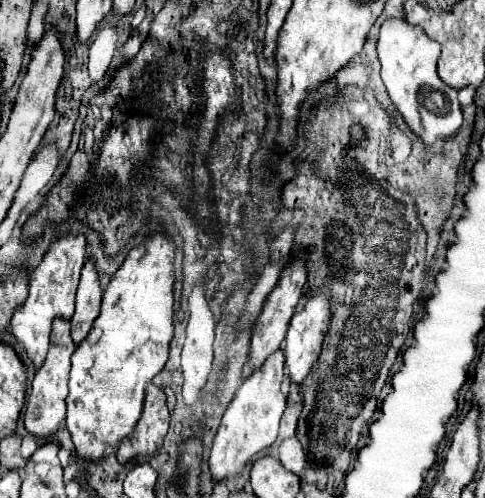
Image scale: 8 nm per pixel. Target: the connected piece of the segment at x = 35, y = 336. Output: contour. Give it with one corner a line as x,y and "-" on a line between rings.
63,236
47,250
43,262
33,270
29,280
29,298
17,308
11,318
11,332
13,336
25,346
25,352
39,370
45,362
49,334
55,318
71,320
75,310
75,292
81,276
81,268
85,264
85,236

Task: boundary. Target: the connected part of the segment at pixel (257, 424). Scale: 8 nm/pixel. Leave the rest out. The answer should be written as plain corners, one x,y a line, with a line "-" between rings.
277,350
269,360
265,360
263,368
253,372
237,390
233,402
229,404
227,412
223,414
221,426
215,434
211,454
209,454
209,470
213,482
229,480
235,476
241,476
251,456
259,454
261,450
269,448
277,438
279,418
285,410
285,396
281,394
281,382
283,382
283,350

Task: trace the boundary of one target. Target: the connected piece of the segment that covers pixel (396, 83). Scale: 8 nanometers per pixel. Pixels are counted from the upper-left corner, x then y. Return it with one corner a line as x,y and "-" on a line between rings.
389,18
379,28
377,54
389,98
411,130
421,136
425,144
433,144
437,138
451,138
461,126
461,106
457,102
457,90
447,86
437,74
441,44
429,38
421,26
413,26
403,18

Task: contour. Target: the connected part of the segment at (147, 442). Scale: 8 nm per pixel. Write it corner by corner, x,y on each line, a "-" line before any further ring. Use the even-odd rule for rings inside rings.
149,384
137,432
129,440
125,440
125,444
121,444
121,448
117,450
119,464
127,466
139,456
153,456
155,450
163,446
163,438
169,430
169,420
171,416
167,410
163,390

